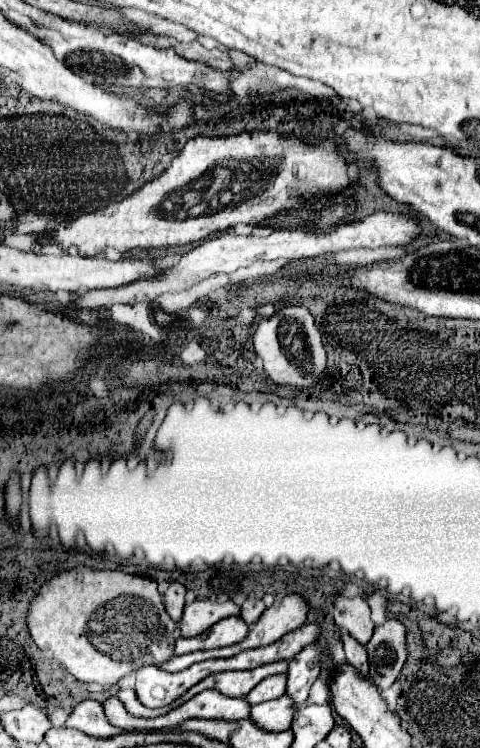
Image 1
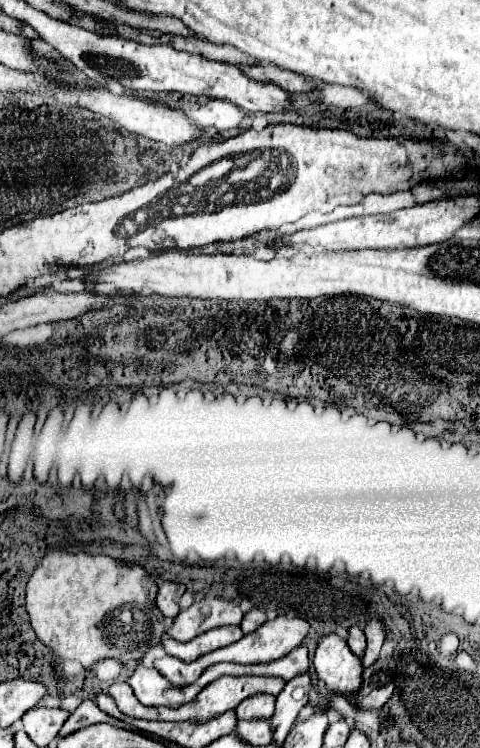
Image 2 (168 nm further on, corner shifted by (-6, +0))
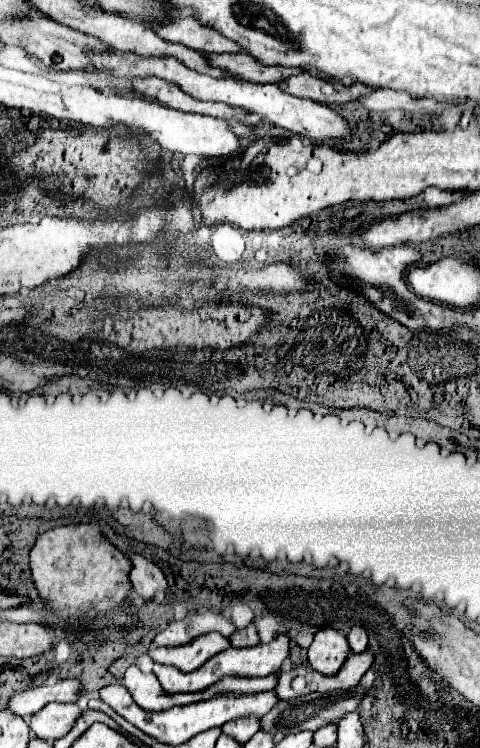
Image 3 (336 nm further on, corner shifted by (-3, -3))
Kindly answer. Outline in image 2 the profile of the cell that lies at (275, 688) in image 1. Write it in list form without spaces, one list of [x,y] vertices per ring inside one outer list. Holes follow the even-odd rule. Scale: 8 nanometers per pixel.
[[[270,695],[248,697],[246,701],[242,701],[236,707],[236,717],[238,717],[238,721],[242,721],[242,719],[246,719],[246,721],[270,719],[274,713],[274,701],[276,701],[276,697],[270,697]]]

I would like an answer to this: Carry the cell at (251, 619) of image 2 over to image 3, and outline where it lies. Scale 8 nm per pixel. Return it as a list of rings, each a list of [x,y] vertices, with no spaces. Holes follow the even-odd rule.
[[[251,622],[247,628],[235,630],[235,632],[231,634],[229,640],[231,640],[231,646],[235,646],[235,648],[247,648],[247,646],[259,644],[259,634],[257,634],[255,624]]]

